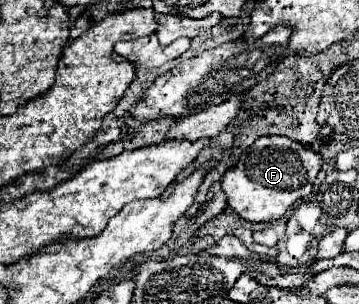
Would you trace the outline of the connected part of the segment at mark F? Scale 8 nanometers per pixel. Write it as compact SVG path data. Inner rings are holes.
M263 136L259 140L255 140L247 150L243 150L239 162L229 168L223 176L223 192L227 194L227 202L229 206L243 218L249 222L271 222L277 220L285 214L285 210L289 210L297 200L307 198L313 192L313 182L319 174L323 166L323 160L319 156L319 152L311 150L309 146L295 142L287 136Z

